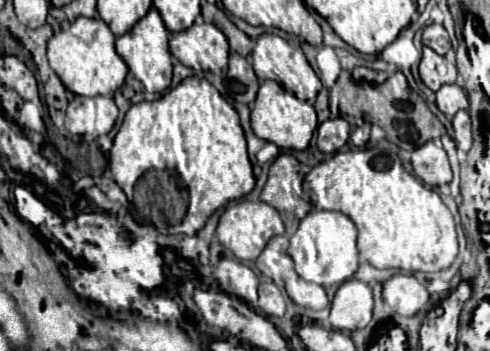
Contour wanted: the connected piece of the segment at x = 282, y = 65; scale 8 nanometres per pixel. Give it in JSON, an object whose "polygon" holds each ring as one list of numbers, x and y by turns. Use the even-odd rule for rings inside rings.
{"polygon":[[263,33,257,43,255,43,255,49,253,49,253,69,257,73,257,77,261,81,265,79,273,79,277,83,281,83,287,91,291,91,293,95,297,95,299,99,303,101,309,101,313,103,317,93,321,91,321,81,319,77,315,75,315,71,311,69,311,65,307,63,303,51,299,47,291,47,285,39,273,35,273,33]]}

